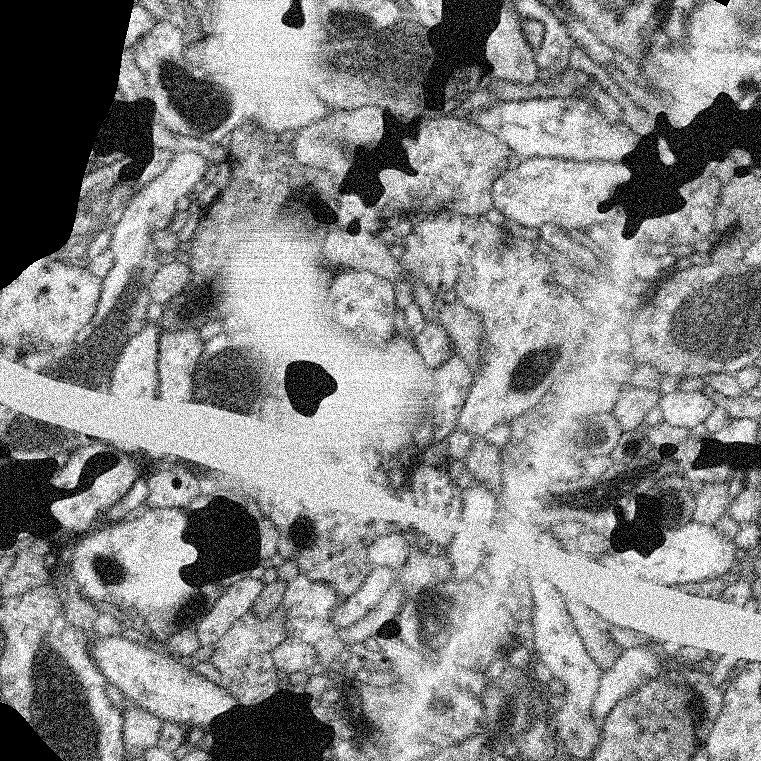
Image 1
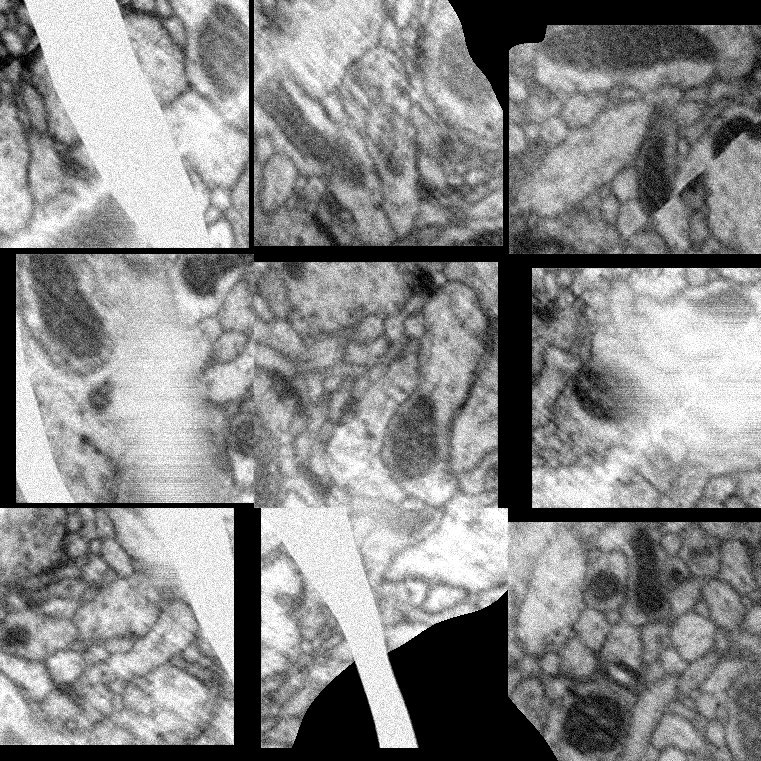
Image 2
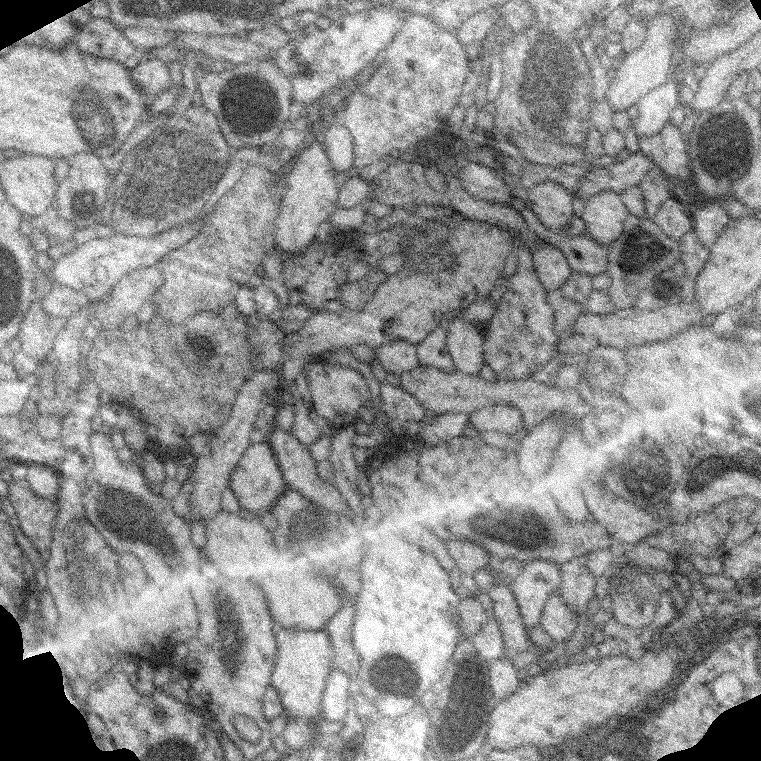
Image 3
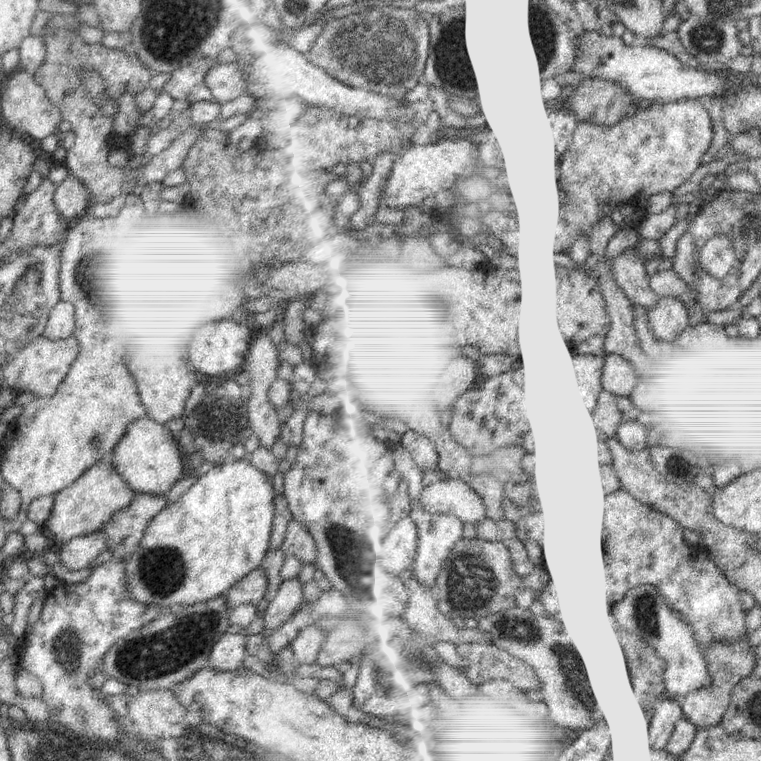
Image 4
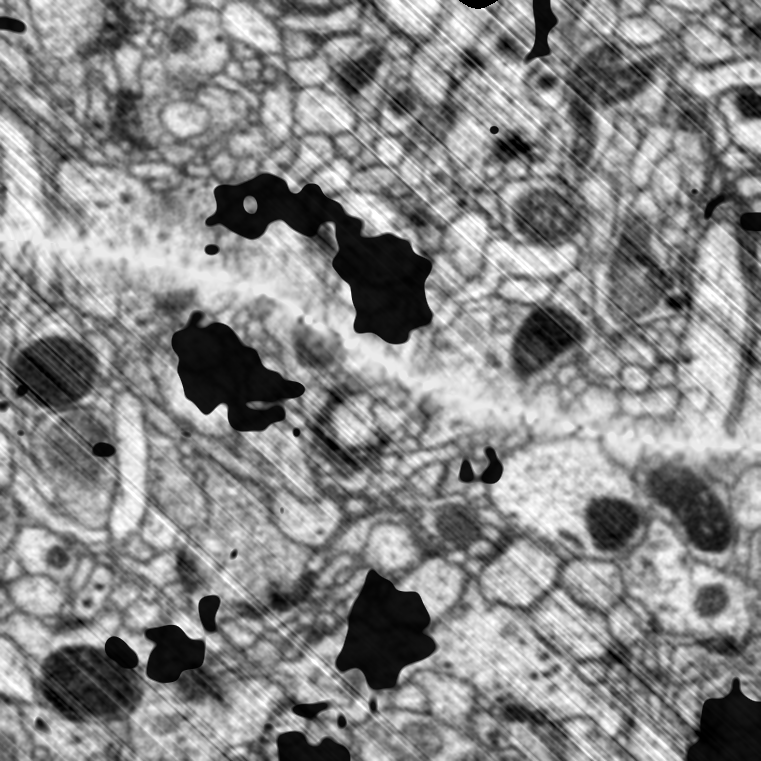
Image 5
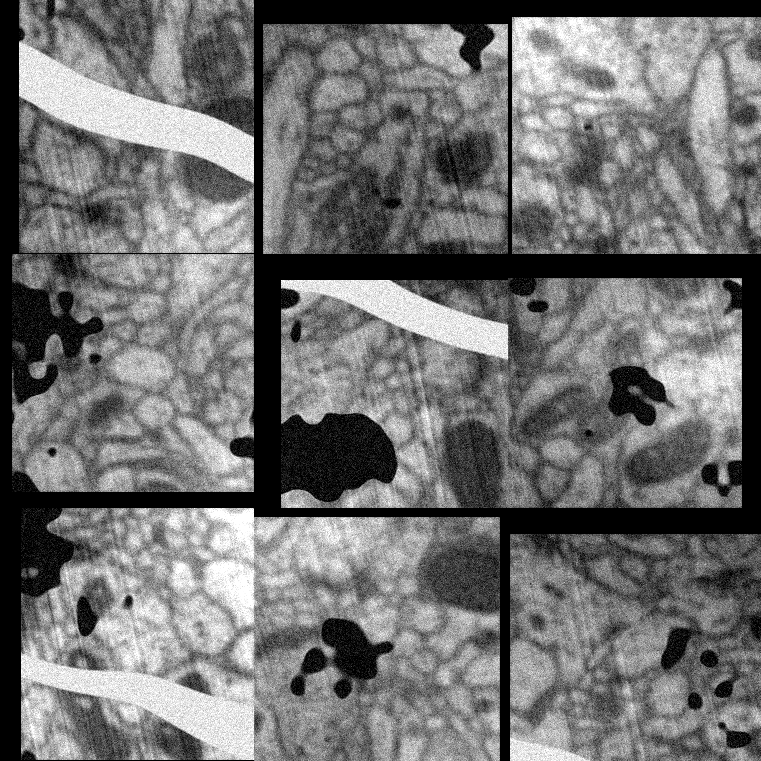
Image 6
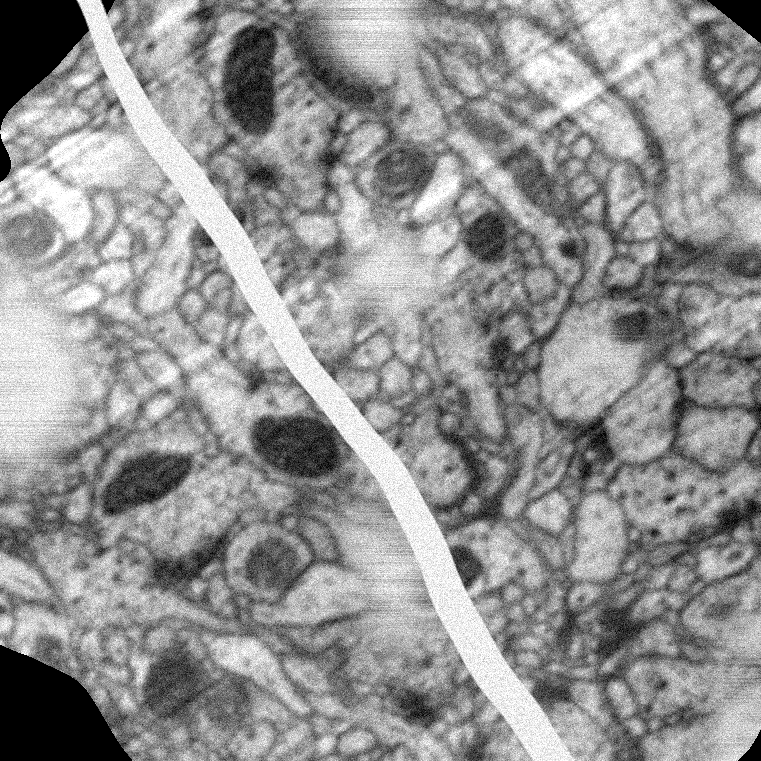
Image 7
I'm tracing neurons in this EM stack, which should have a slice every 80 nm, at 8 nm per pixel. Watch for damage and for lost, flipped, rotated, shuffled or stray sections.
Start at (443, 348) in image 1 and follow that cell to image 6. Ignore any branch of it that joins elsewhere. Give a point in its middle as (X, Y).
(428, 422)

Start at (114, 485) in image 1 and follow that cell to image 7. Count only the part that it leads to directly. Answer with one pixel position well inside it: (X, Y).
(717, 439)

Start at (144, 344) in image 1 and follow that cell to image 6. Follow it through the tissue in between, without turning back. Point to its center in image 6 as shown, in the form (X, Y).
(515, 676)

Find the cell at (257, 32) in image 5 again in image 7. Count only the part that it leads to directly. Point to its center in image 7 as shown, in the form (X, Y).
(86, 295)

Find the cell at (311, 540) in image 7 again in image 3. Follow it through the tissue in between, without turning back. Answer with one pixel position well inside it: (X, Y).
(353, 297)

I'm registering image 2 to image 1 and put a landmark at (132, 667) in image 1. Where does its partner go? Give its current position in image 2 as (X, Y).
(634, 125)

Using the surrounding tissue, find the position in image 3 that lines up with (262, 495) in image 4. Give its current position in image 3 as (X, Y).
(412, 548)

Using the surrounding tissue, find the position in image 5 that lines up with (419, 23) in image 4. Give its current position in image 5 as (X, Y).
(37, 425)

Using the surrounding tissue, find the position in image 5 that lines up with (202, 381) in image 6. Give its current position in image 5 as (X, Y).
(273, 104)

